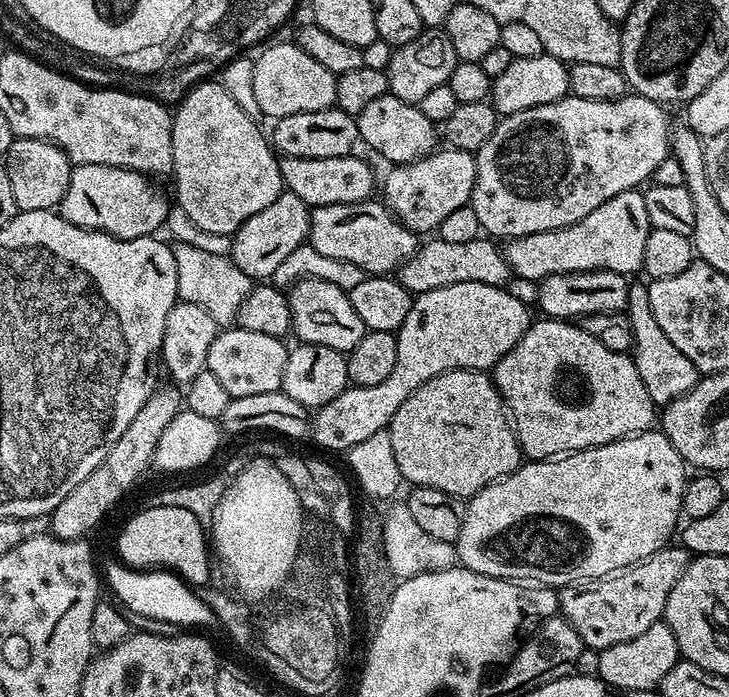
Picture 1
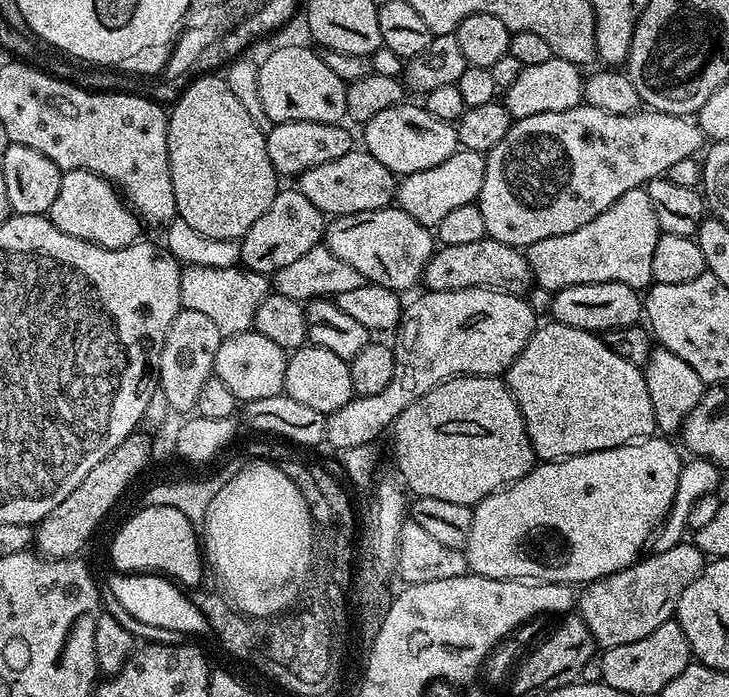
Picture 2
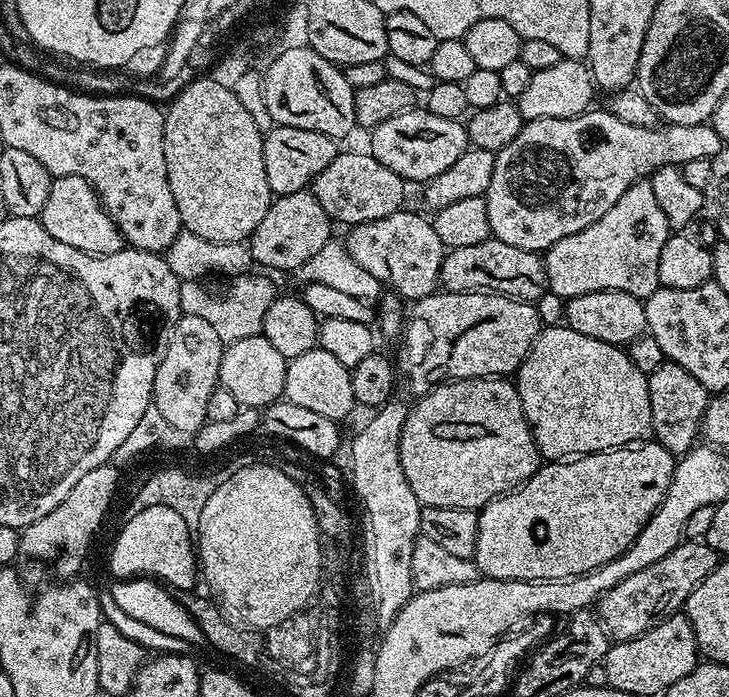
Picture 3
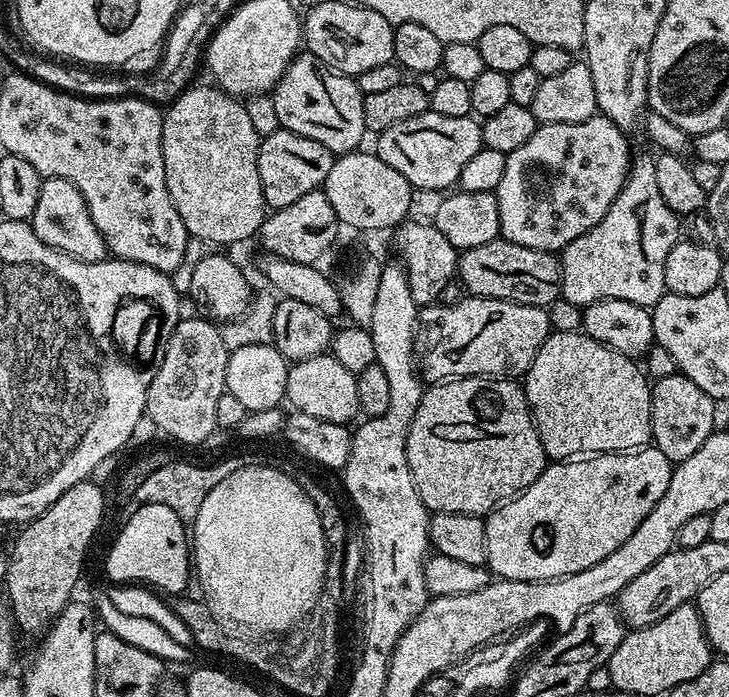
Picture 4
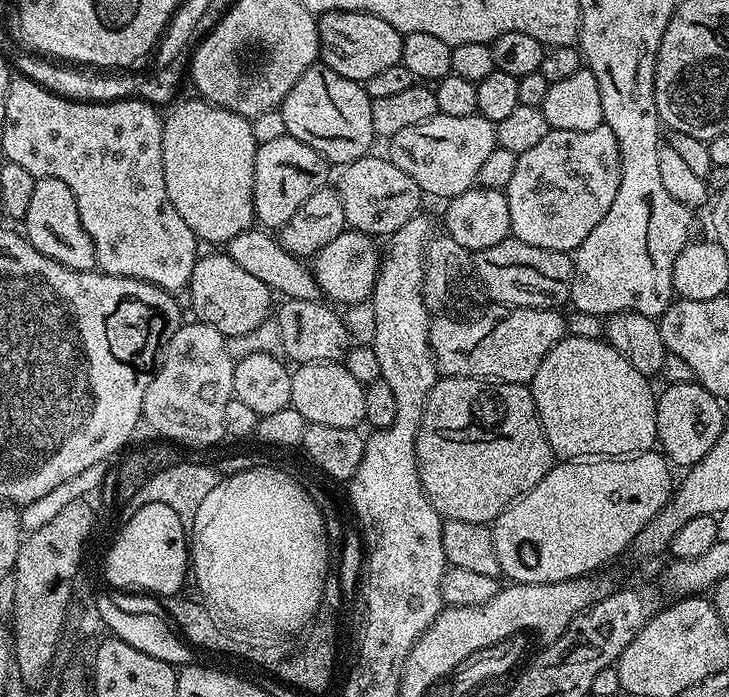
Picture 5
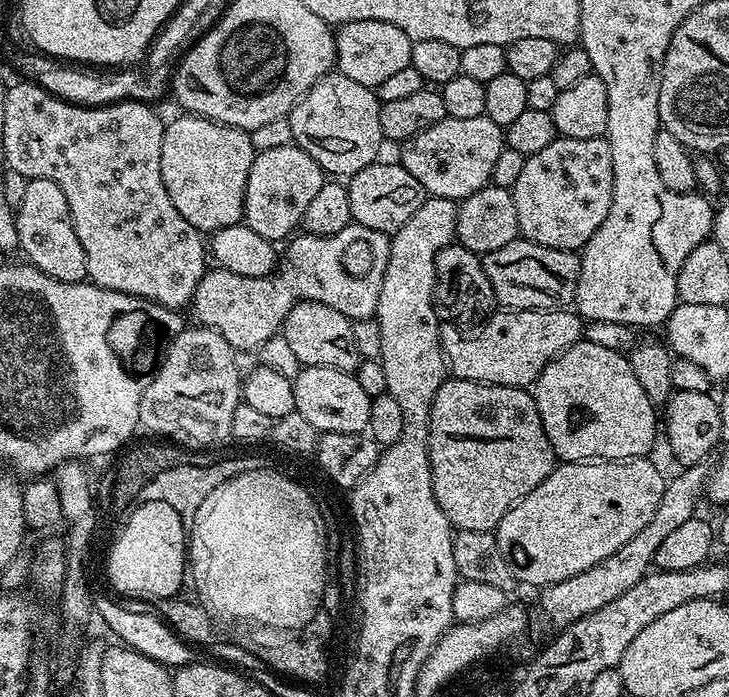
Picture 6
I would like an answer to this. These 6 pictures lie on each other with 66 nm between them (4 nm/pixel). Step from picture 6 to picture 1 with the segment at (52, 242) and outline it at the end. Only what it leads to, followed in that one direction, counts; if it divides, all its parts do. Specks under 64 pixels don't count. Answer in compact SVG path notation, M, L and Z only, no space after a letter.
M75 165L58 211L74 226L105 232L119 240L151 236L165 227L170 200L164 197L162 189L155 188L148 180L151 179L145 173L125 168Z

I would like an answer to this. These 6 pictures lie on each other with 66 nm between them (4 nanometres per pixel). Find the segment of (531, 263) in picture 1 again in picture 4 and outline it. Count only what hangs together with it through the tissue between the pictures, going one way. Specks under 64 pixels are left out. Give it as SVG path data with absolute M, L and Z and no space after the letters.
M637 155L628 173L628 181L618 198L614 198L610 210L606 210L602 222L595 224L586 234L574 238L574 242L567 244L564 251L559 253L560 296L581 306L599 300L621 300L651 310L666 293L666 254L670 254L672 247L681 239L680 224L681 217L670 210L670 206L666 206L666 201L658 190L653 157Z

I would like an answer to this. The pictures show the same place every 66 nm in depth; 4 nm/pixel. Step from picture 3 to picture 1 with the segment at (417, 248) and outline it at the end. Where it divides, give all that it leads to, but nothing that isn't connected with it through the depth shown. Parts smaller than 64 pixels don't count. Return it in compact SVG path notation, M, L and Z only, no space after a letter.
M379 199L322 206L311 209L311 213L307 243L329 258L352 262L368 276L387 277L416 255L417 233L396 219Z

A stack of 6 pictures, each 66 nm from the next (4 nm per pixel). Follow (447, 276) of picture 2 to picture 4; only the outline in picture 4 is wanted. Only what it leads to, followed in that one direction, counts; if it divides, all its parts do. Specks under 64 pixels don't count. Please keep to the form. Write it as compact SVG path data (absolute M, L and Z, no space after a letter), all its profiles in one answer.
M503 238L486 242L486 246L463 249L456 261L459 283L464 283L464 292L473 296L489 296L495 300L509 300L511 304L529 304L543 308L553 304L560 296L560 261L553 253L530 250L530 246L518 246Z

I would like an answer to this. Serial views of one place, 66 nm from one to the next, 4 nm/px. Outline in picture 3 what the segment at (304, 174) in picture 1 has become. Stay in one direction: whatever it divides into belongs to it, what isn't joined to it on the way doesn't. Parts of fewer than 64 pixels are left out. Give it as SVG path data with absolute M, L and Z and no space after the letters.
M344 150L337 151L334 162L330 162L322 174L315 176L310 185L310 191L314 198L318 198L322 210L326 210L328 219L343 226L369 224L401 211L405 207L404 188L406 182L402 177L394 174L394 170L382 166L382 162L378 162L378 158L367 151Z

